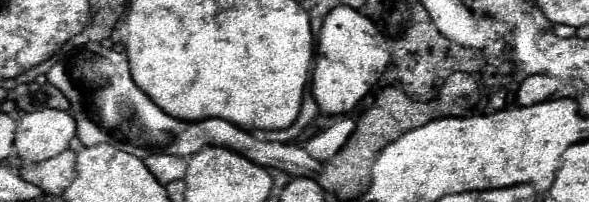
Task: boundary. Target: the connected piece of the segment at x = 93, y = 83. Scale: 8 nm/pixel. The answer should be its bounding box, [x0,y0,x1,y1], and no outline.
[46,41,322,176]

